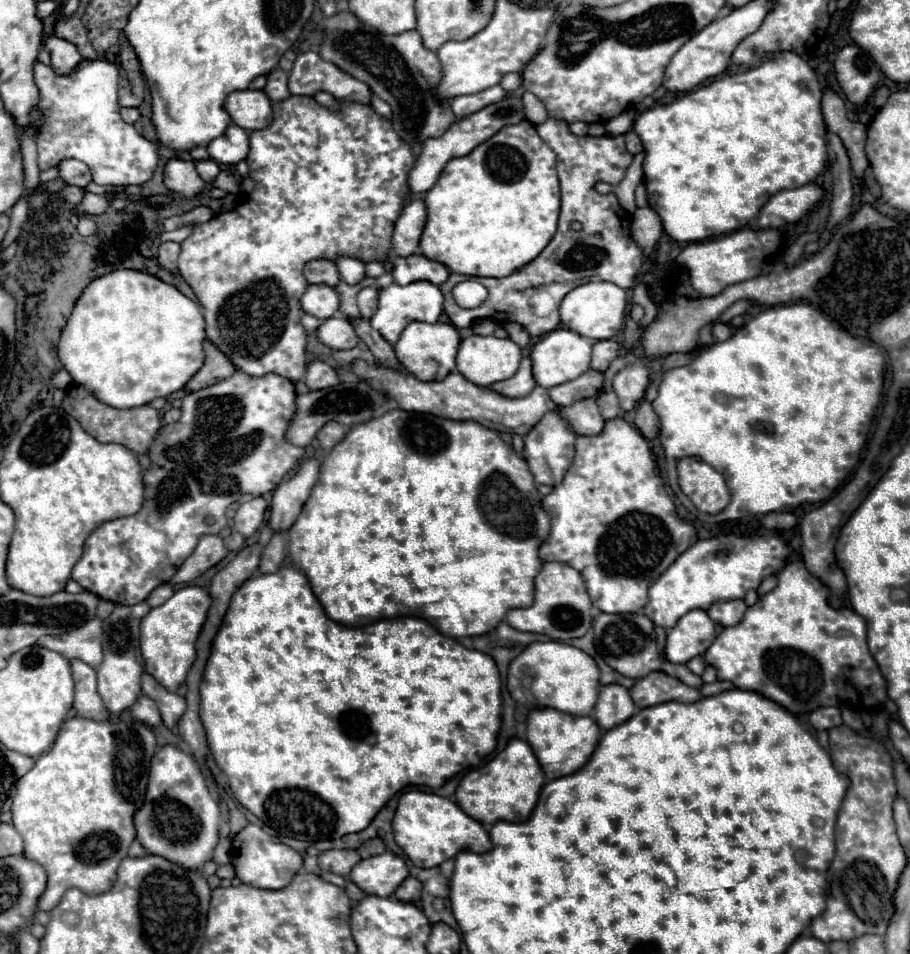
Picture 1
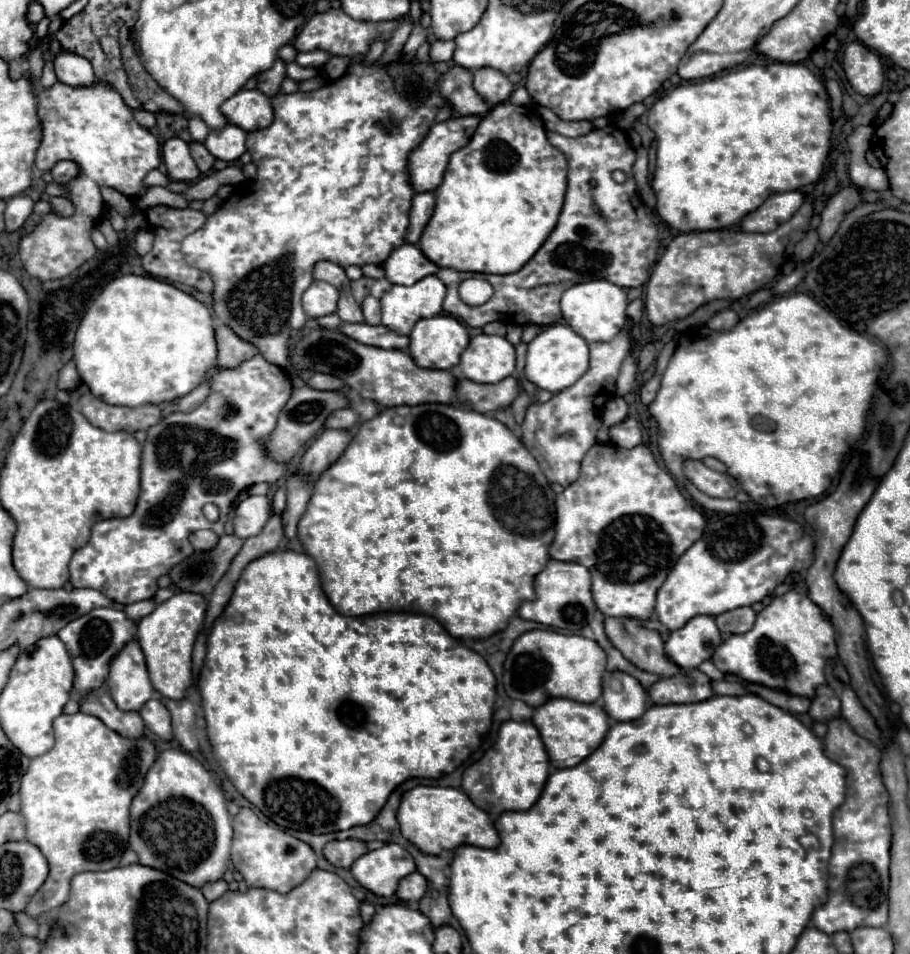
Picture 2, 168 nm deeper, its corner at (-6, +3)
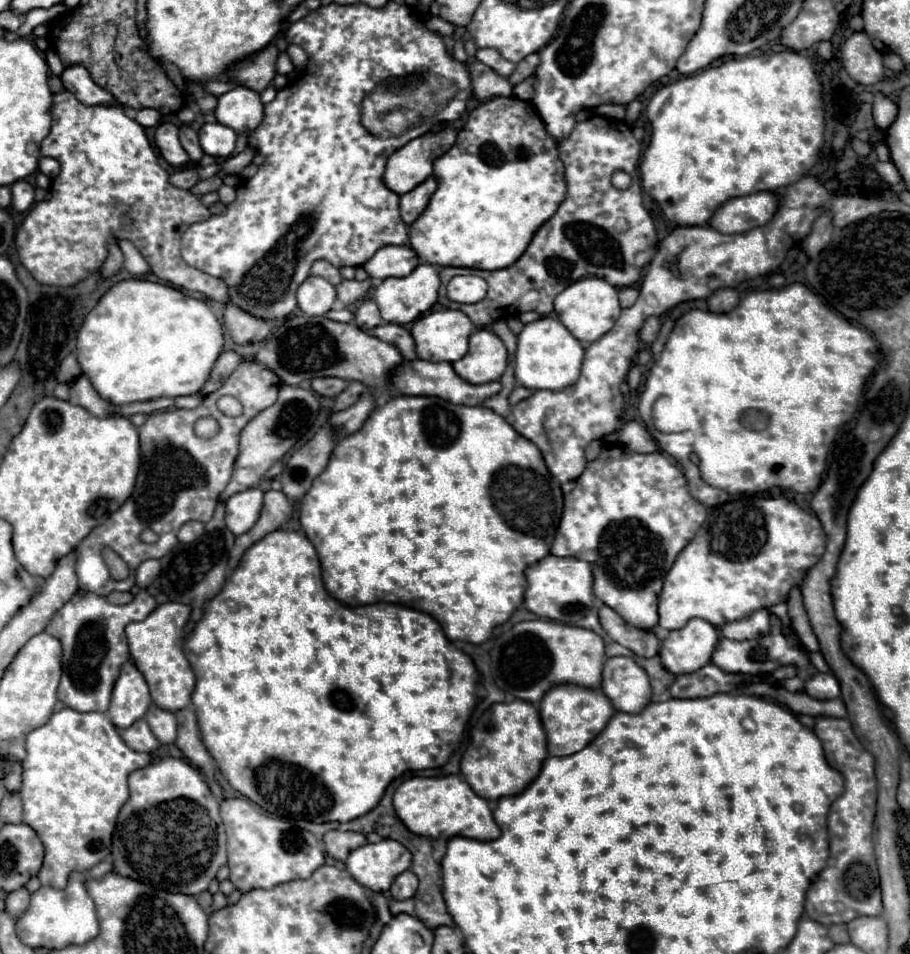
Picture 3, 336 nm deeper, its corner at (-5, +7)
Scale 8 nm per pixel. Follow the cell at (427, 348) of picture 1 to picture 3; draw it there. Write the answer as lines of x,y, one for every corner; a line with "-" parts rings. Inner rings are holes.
455,309
433,311
419,317
411,329
417,357
435,363
455,363
467,353
471,329
473,323
469,321
469,317

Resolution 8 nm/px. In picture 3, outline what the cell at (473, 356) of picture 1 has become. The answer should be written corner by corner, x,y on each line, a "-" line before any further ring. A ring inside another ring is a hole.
477,329
469,337
469,351
453,363
457,375
473,385
497,381
507,367
507,347
489,329

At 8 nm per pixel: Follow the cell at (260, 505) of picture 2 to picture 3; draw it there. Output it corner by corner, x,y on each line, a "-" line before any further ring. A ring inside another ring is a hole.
257,487
229,497
229,501
225,503
227,507
225,523
229,531
235,535
247,533
257,523
257,517
261,515
261,505
263,505
263,491

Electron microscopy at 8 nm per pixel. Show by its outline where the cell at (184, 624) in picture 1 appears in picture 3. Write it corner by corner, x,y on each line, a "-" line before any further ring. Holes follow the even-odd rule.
167,601
157,605
147,619
129,623
127,625
127,639
129,639
129,653
131,659
135,661
137,669
143,673
151,697
155,705
161,705
161,709
169,709
175,713
177,709
183,709
185,705
191,703
191,693
195,685
193,669
183,653
183,639
185,639
185,625
191,615
191,605
177,603
177,601

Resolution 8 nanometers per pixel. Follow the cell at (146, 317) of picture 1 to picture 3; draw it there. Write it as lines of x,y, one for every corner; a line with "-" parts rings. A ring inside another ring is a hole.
125,279
115,283
87,313
77,333
77,361
97,393
113,403
127,405
133,401
151,401
161,397
195,395
209,377
209,371
223,349
223,327
213,311
199,299
179,289
143,279

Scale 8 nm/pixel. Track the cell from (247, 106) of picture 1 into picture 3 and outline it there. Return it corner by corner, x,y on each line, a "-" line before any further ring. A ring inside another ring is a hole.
239,85
219,97
215,117
221,125
227,125
237,133
249,133
261,125
265,107
253,89

